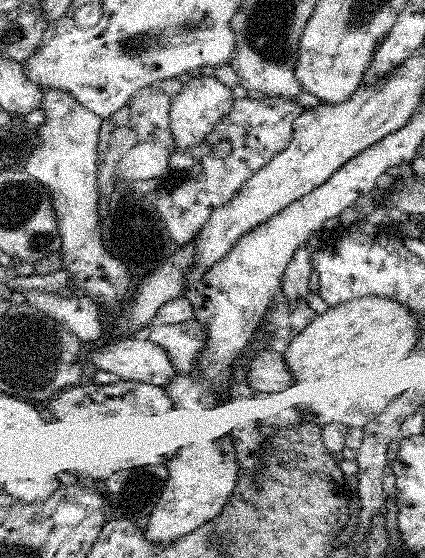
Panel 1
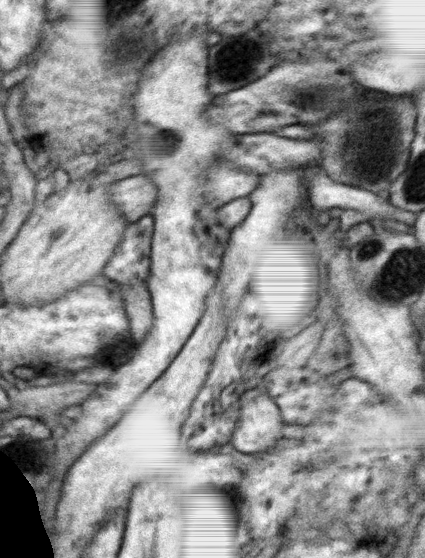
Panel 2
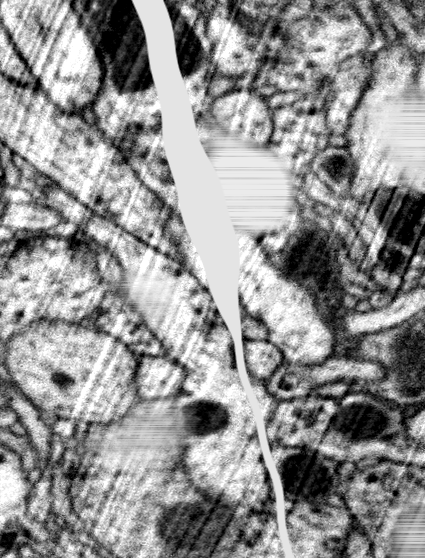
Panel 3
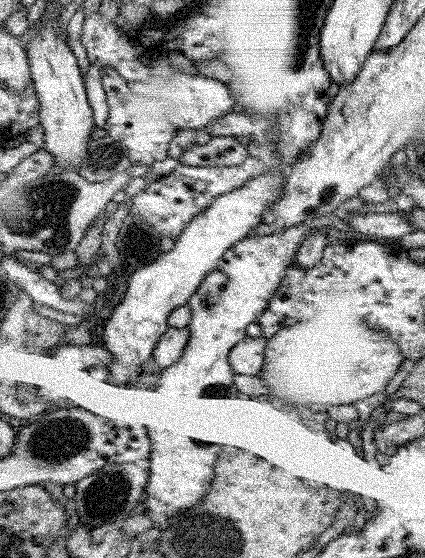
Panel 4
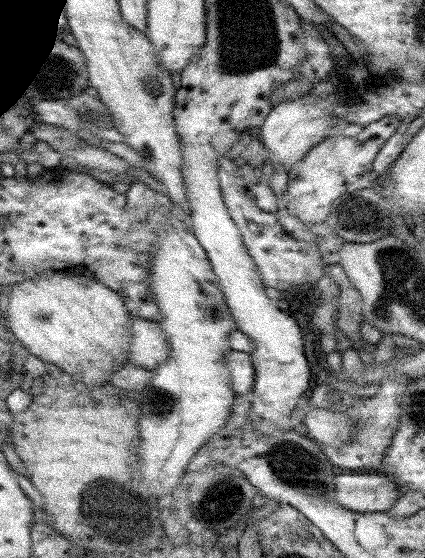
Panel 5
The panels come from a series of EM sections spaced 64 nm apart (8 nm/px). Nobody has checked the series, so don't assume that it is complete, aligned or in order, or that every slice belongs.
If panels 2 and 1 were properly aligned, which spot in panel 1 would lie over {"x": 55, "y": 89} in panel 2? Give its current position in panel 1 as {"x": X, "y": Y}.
{"x": 301, "y": 528}

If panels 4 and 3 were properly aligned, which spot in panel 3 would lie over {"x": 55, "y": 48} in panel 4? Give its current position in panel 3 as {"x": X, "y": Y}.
{"x": 392, "y": 46}

